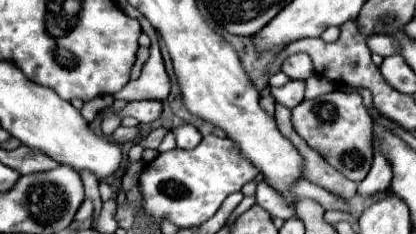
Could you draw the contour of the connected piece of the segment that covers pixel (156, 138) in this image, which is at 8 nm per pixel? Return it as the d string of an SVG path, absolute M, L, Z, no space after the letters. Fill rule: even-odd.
M154 129L154 131L150 131L146 137L140 137L138 139L138 143L144 147L144 149L158 149L158 145L162 143L162 139L164 139L164 135L168 133L168 129Z

